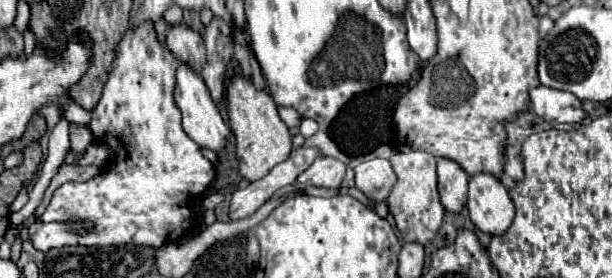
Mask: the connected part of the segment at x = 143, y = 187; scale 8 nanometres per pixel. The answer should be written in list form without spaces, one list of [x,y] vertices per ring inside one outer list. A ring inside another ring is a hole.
[[[140,24],[128,28],[114,52],[116,56],[112,60],[112,70],[104,84],[100,102],[92,110],[90,130],[96,140],[106,140],[116,154],[106,168],[106,174],[88,182],[66,182],[54,192],[40,220],[28,226],[30,240],[40,252],[62,246],[162,246],[166,242],[180,242],[192,220],[192,212],[186,208],[188,198],[202,195],[213,186],[216,175],[214,164],[202,156],[200,146],[182,130],[180,112],[172,100],[178,60],[164,44],[156,40],[154,26]]]

